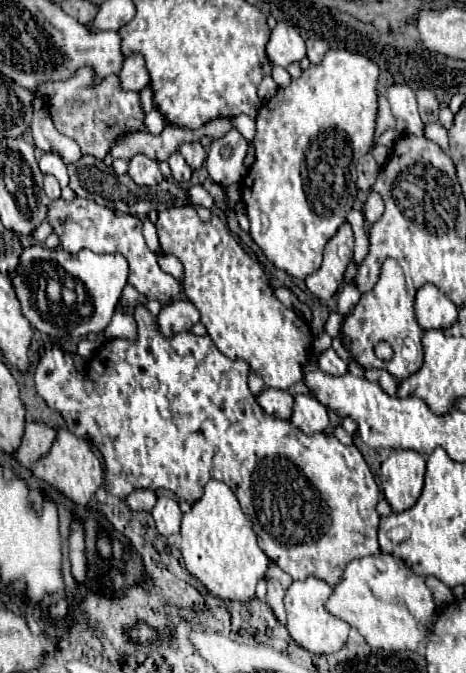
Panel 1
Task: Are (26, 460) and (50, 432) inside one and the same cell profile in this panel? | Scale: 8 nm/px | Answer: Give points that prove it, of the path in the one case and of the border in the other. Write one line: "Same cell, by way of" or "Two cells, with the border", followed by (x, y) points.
Same cell, by way of (34, 445)

